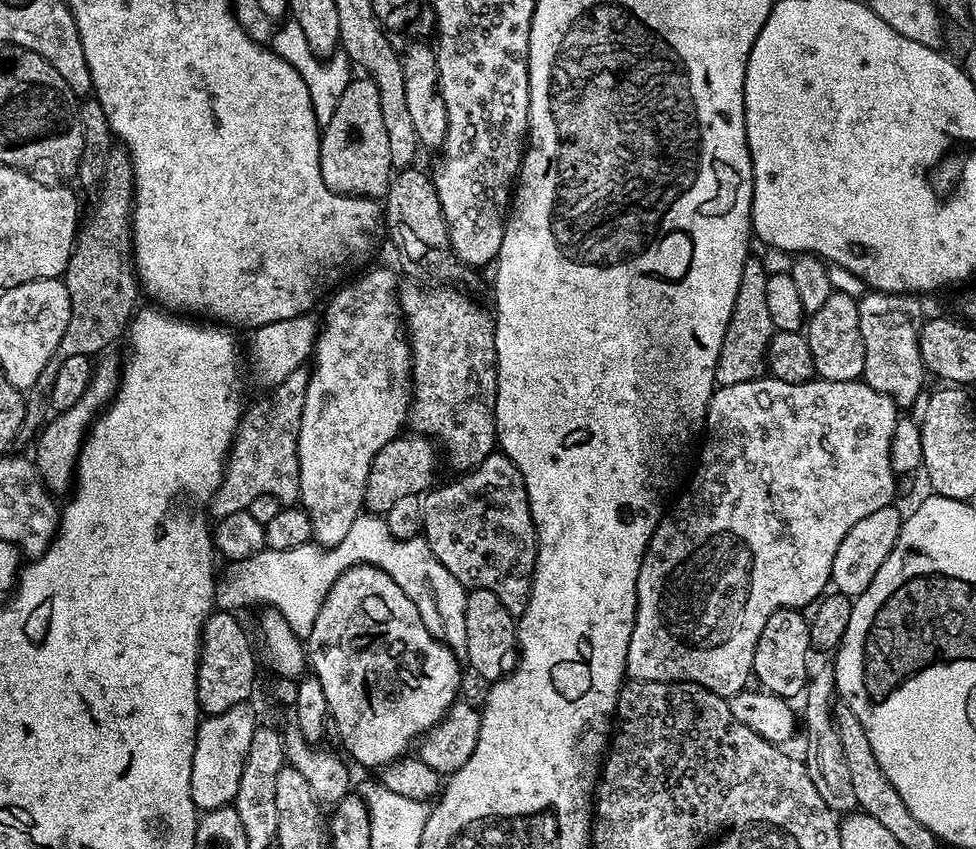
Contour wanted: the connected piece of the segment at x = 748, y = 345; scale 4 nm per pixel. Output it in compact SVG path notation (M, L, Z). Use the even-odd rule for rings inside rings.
M756 258L744 265L742 282L738 286L738 298L734 298L734 310L722 342L722 350L716 367L716 382L721 388L738 382L759 380L765 375L768 363L768 347L774 333L770 309L766 303L766 282L769 273L764 272Z

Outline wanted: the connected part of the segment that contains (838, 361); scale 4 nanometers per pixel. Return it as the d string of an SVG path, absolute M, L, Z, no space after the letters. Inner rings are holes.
M834 290L822 308L810 316L806 324L806 337L816 367L815 375L822 380L846 382L864 375L864 339L859 330L857 297L848 292Z

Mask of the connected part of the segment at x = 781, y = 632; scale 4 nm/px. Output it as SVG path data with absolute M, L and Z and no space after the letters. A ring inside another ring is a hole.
M780 608L762 626L762 634L758 634L758 646L754 650L754 666L752 674L757 684L763 691L772 692L775 696L793 698L805 691L810 683L810 671L808 672L808 655L813 655L811 644L811 626L809 621L804 620L805 613L795 608Z

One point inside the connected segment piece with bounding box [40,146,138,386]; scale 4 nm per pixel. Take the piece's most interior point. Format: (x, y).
(101, 278)

